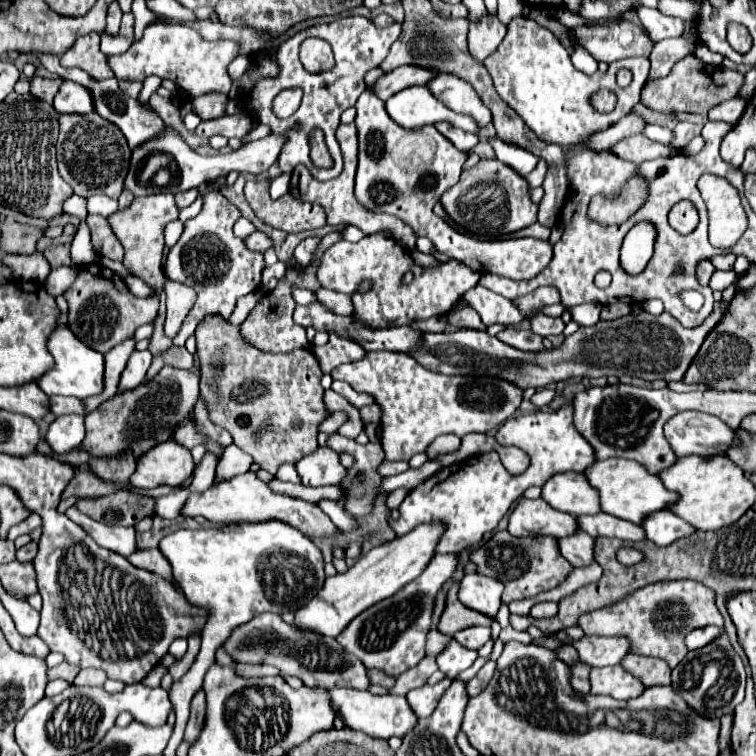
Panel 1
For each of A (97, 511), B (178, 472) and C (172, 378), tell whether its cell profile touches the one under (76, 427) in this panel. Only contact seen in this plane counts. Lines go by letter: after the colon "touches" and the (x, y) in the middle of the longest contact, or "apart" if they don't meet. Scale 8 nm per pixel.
A: apart
B: apart
C: touches (84, 431)

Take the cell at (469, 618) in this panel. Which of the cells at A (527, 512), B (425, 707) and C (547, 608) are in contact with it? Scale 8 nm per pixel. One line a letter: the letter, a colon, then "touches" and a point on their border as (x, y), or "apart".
A: apart
B: apart
C: apart

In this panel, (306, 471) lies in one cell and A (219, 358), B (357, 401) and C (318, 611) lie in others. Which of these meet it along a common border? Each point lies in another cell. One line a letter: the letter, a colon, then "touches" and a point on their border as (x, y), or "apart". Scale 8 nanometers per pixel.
A: touches (304, 457)
B: apart
C: apart

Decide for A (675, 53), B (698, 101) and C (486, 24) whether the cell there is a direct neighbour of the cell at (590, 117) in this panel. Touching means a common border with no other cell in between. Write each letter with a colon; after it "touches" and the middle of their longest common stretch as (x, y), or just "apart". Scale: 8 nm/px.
A: touches (649, 68)
B: touches (641, 90)
C: touches (497, 46)

